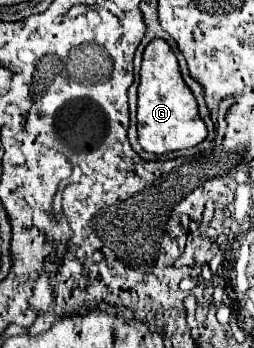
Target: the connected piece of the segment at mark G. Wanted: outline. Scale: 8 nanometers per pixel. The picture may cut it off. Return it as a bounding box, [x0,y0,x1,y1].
[137,39,207,155]

